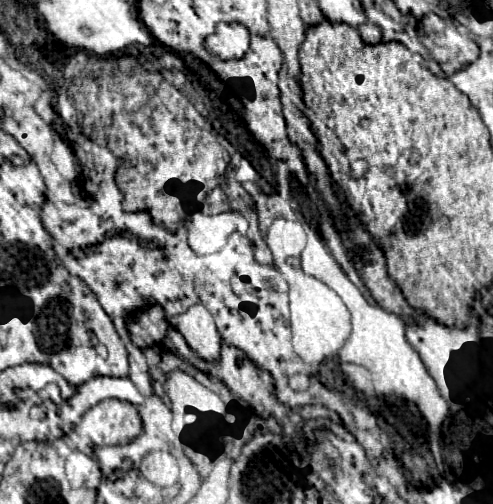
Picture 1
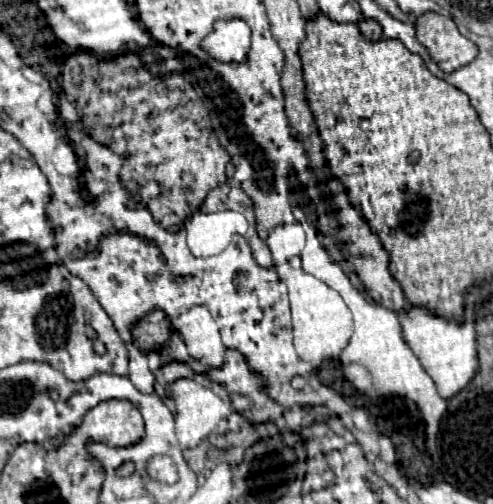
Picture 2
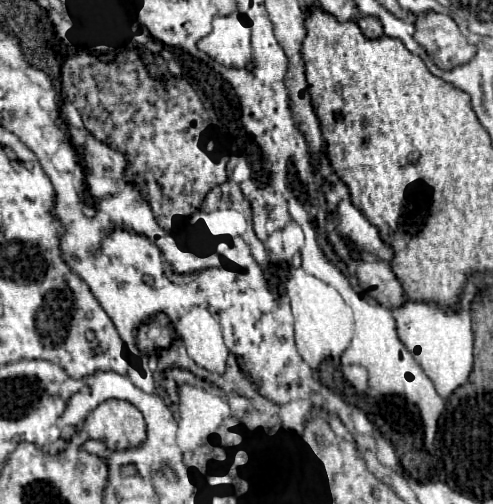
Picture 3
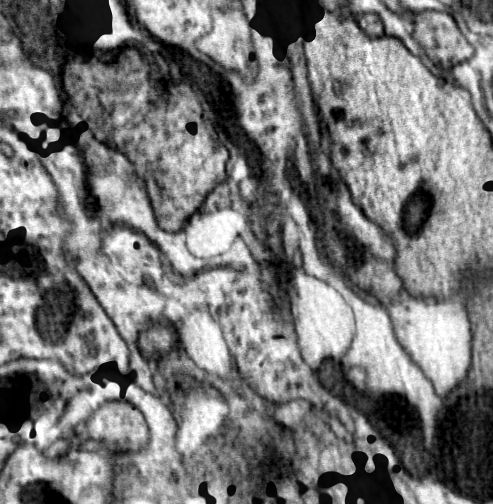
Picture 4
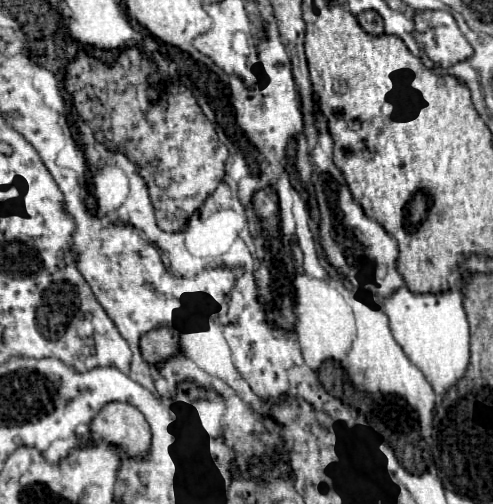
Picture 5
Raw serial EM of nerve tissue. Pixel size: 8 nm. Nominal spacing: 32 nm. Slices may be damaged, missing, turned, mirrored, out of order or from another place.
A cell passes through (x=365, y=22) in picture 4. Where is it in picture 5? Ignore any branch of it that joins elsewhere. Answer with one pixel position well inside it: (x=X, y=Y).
(x=370, y=21)

